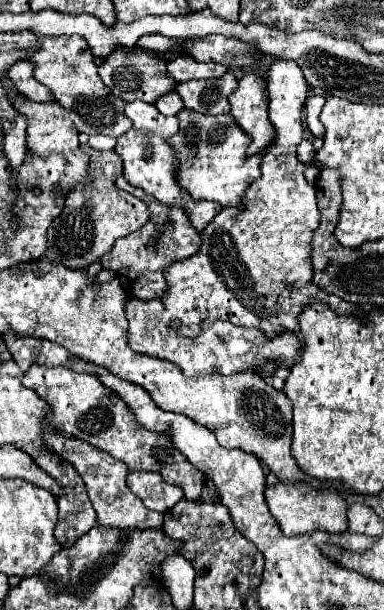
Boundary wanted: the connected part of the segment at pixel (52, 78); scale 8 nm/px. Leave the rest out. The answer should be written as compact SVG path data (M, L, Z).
M70 35L70 37L42 37L40 49L28 55L34 63L34 77L46 85L54 99L70 111L70 119L74 121L76 129L86 135L104 133L110 137L120 137L122 133L132 129L130 119L124 115L124 101L116 99L110 89L102 83L98 75L98 67L90 53L90 47L84 37Z

